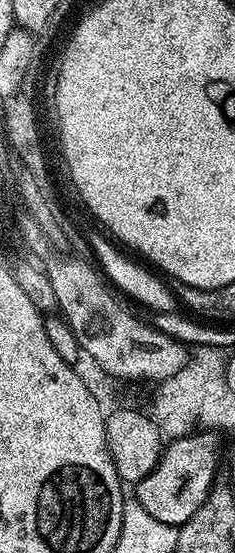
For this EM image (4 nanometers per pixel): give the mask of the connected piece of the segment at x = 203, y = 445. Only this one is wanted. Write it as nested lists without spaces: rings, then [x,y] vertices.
[[[198,431],[172,440],[162,450],[156,466],[133,485],[134,500],[139,501],[153,519],[178,527],[205,503],[209,491],[217,483],[215,472],[219,469],[219,441],[214,436],[216,434],[211,431]]]

